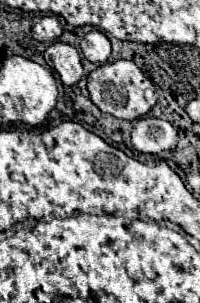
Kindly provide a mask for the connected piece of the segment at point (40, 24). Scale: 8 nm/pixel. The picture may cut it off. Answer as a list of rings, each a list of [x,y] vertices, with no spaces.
[[[44,16],[32,26],[32,38],[38,42],[52,42],[62,34],[62,26],[56,16]]]

